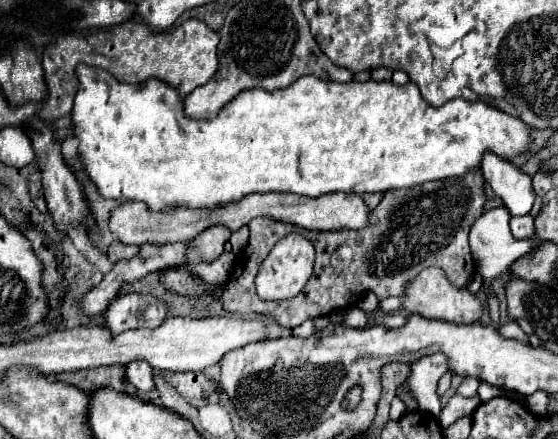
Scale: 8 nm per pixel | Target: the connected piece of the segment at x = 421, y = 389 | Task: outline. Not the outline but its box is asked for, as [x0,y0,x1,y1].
[406,353,448,417]

